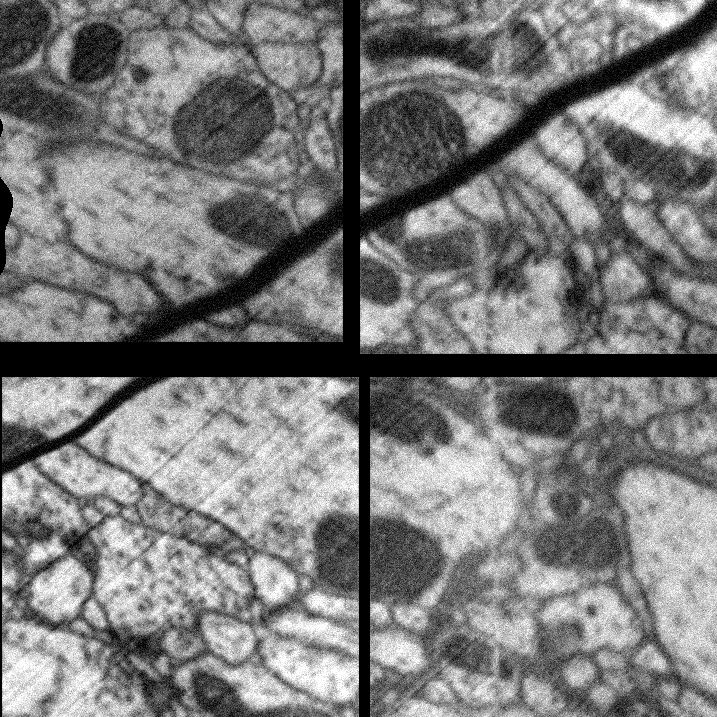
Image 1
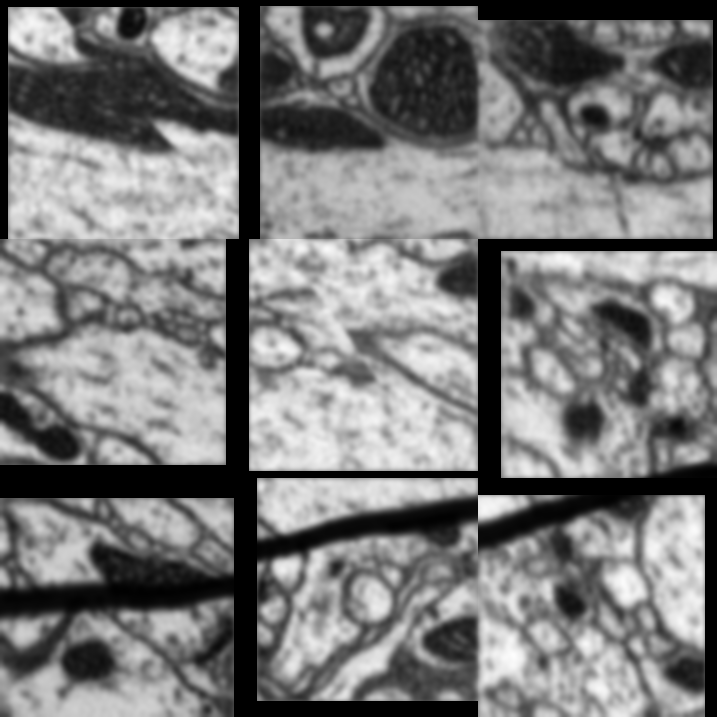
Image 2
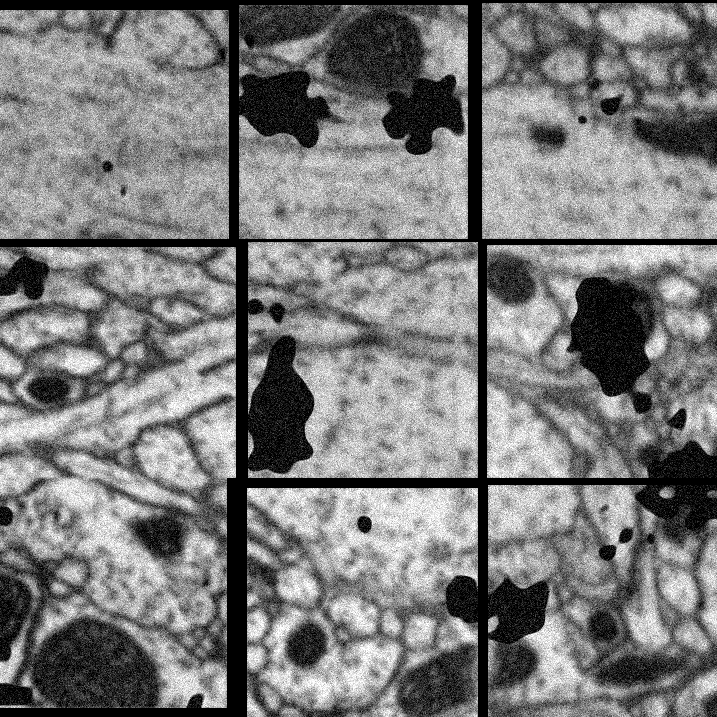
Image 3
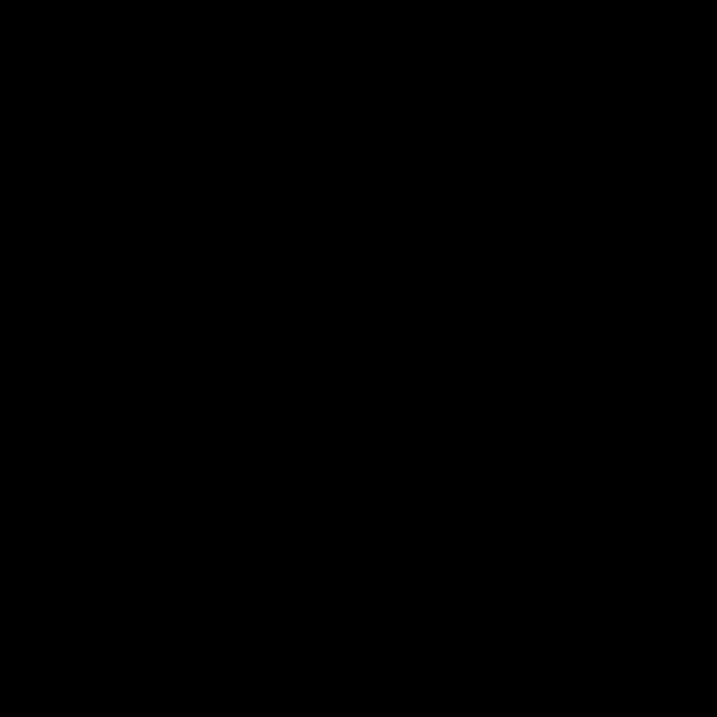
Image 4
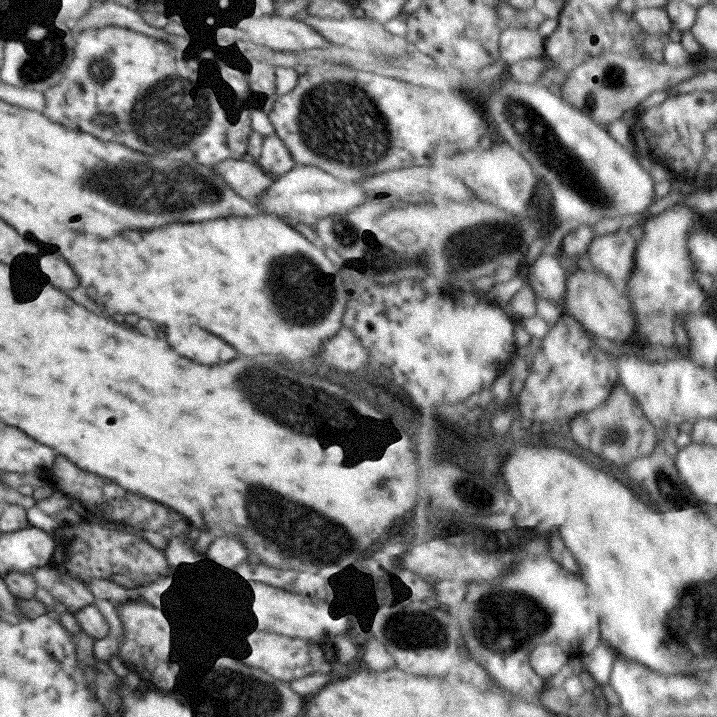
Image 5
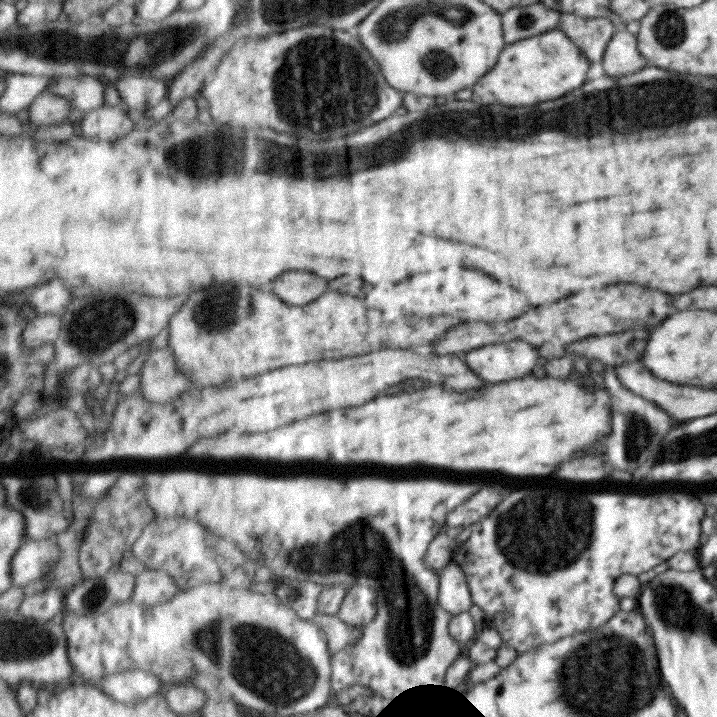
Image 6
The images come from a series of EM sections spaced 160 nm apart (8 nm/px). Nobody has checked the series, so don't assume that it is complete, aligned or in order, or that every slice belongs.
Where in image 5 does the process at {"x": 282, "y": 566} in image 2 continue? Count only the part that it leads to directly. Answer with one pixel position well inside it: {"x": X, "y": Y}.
{"x": 228, "y": 552}

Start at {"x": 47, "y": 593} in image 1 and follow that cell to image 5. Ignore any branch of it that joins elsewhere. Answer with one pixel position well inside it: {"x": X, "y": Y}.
{"x": 24, "y": 550}

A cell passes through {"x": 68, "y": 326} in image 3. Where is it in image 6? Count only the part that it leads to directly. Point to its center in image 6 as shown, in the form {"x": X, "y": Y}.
{"x": 708, "y": 351}

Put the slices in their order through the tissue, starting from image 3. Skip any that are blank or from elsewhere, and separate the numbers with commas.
3, 6, 2, 1, 5

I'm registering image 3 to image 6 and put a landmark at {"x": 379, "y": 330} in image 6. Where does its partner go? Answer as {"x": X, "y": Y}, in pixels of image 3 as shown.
{"x": 320, "y": 282}

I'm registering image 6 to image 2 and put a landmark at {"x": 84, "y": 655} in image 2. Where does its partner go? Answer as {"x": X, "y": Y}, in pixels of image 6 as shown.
{"x": 627, "y": 661}

